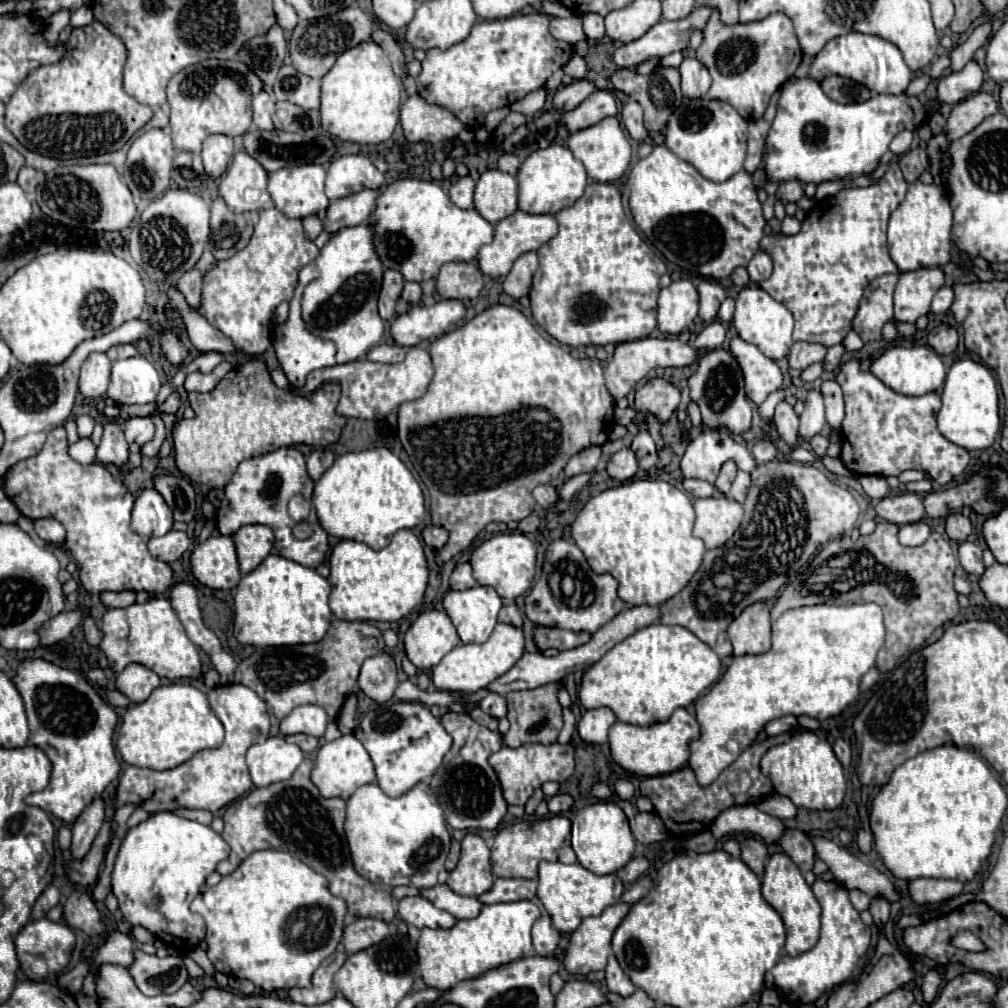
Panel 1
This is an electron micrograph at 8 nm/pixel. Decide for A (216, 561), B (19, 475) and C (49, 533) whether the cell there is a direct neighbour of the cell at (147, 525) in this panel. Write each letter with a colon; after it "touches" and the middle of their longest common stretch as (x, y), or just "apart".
A: apart
B: touches (130, 523)
C: apart

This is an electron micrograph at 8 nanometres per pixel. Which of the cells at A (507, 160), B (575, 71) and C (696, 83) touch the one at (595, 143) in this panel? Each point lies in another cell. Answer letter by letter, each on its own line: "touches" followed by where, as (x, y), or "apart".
A: apart
B: apart
C: apart

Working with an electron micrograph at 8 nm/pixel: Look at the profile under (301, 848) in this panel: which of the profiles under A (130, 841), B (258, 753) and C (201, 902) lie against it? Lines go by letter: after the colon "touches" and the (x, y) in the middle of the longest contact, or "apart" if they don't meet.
A: touches (229, 850)
B: touches (284, 779)
C: touches (301, 861)

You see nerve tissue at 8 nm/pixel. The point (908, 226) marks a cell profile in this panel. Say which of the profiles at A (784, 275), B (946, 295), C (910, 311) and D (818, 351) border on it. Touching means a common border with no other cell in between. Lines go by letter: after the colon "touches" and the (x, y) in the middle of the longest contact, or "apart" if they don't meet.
A: touches (886, 230)
B: apart
C: touches (919, 267)
D: apart

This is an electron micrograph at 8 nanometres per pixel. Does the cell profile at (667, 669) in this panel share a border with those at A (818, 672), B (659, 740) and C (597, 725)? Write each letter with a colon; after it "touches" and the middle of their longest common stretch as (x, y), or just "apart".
A: touches (707, 688)
B: touches (652, 723)
C: touches (605, 707)

